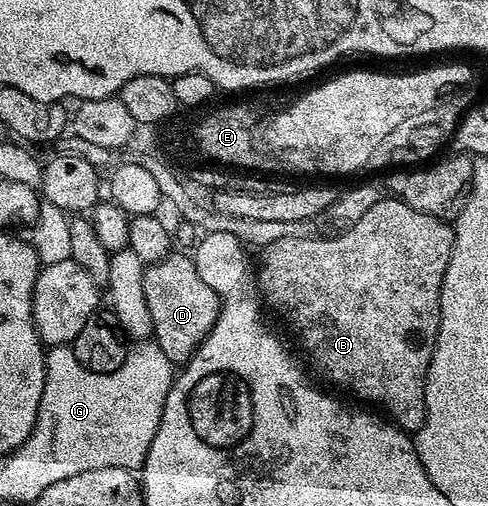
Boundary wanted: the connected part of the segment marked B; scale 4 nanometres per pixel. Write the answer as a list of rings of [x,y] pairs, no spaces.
[[[381,197],[380,201],[363,214],[358,221],[351,223],[347,227],[345,234],[340,234],[337,238],[318,238],[311,236],[302,239],[282,239],[277,243],[270,243],[263,247],[264,254],[258,258],[258,282],[262,287],[262,298],[272,310],[277,310],[284,317],[286,325],[292,329],[292,334],[296,337],[298,345],[304,349],[303,357],[308,357],[307,365],[317,370],[328,382],[333,382],[336,386],[341,386],[344,390],[349,390],[356,398],[361,398],[364,402],[373,402],[391,421],[395,422],[401,430],[415,432],[424,426],[424,413],[426,412],[426,376],[428,375],[428,365],[434,352],[434,344],[438,336],[440,327],[440,293],[442,292],[442,280],[446,272],[446,264],[450,264],[450,256],[454,252],[454,240],[456,231],[443,218],[426,216],[426,212],[418,212],[410,208],[399,197]]]

